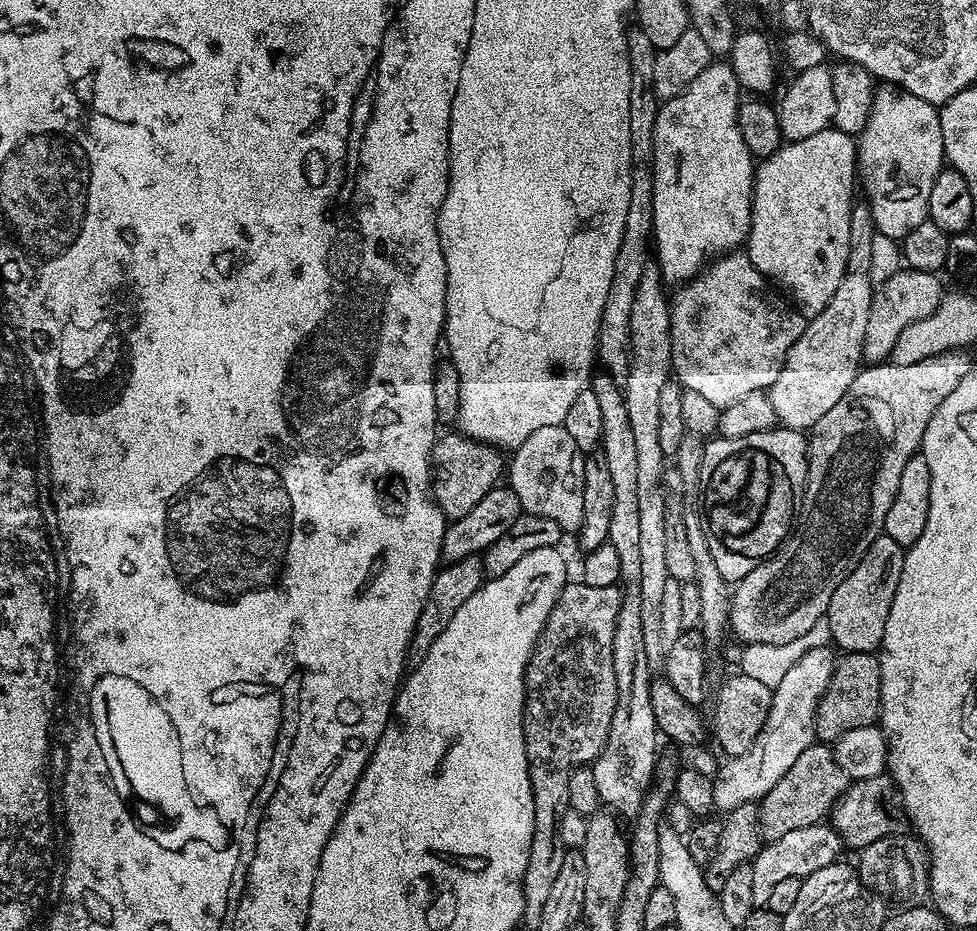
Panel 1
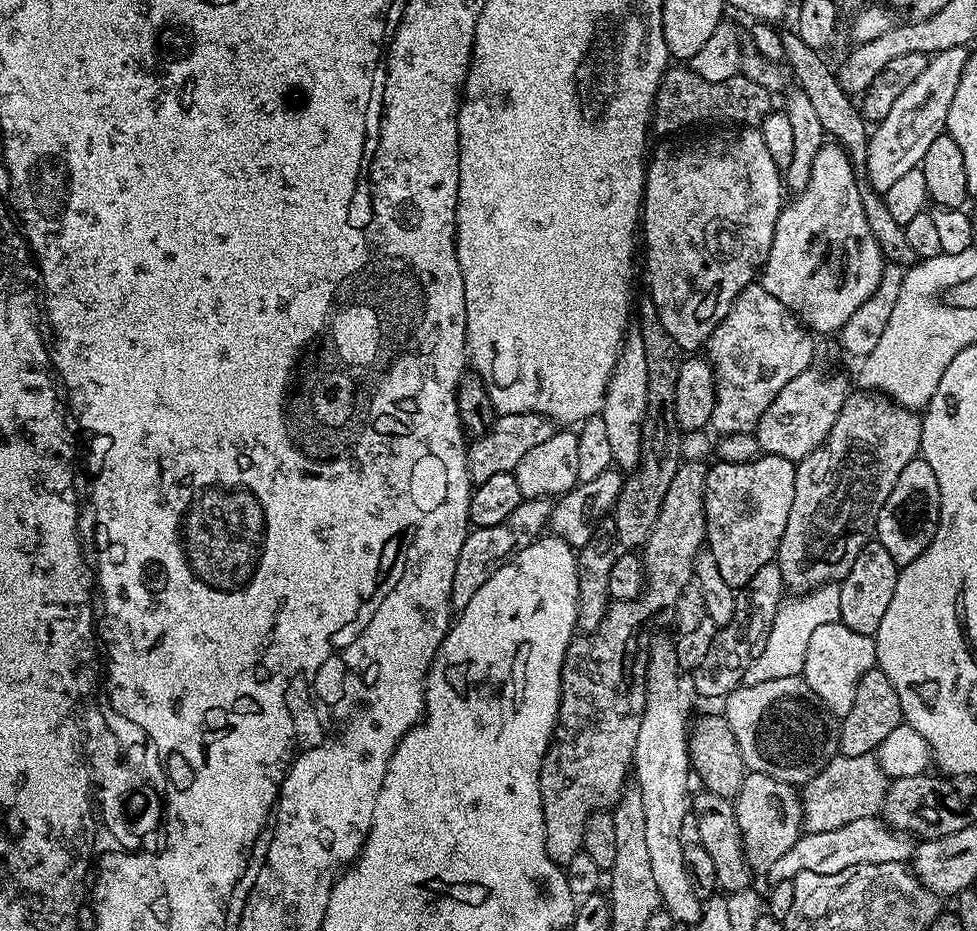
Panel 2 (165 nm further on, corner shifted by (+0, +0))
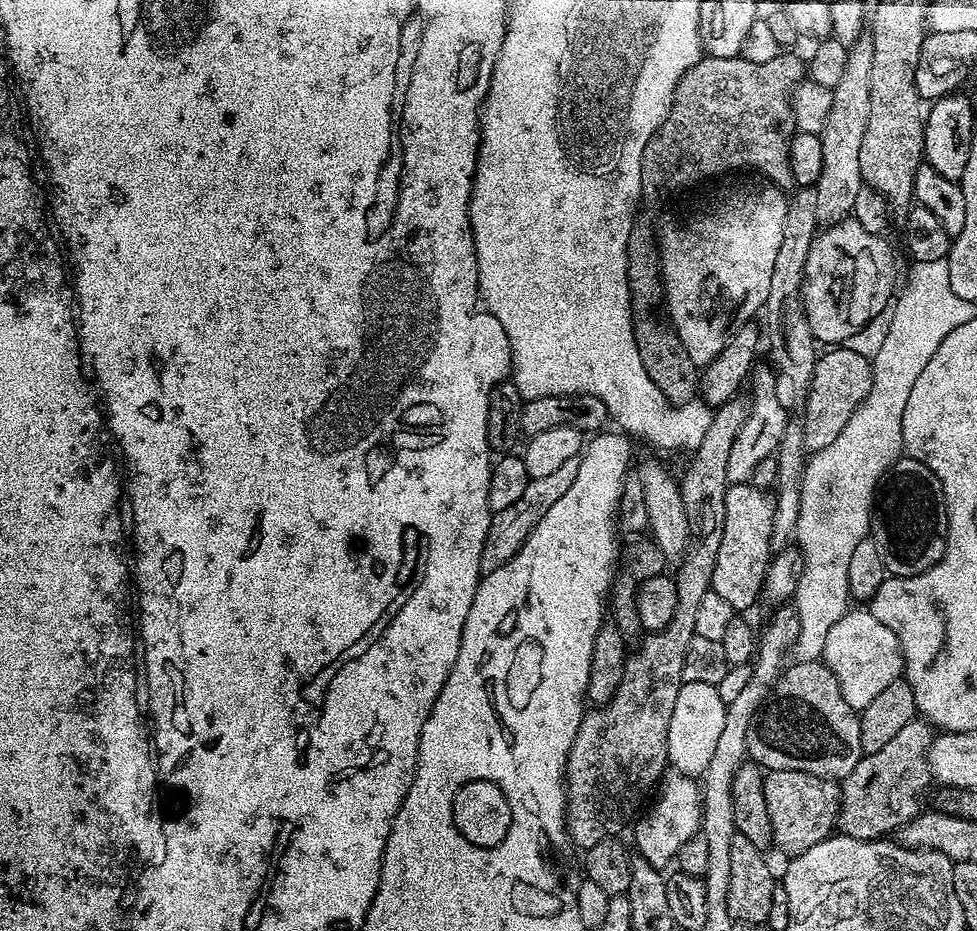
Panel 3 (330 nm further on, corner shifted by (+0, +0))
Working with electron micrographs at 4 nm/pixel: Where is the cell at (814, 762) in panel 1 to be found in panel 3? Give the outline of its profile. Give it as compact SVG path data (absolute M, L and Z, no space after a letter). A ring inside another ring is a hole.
M923 718L906 722L902 730L882 750L874 750L861 756L858 766L840 784L840 818L838 828L843 835L859 840L879 840L889 834L899 833L901 828L922 811L920 803L924 800L924 791L933 783L928 769L928 748L932 745L933 725Z

